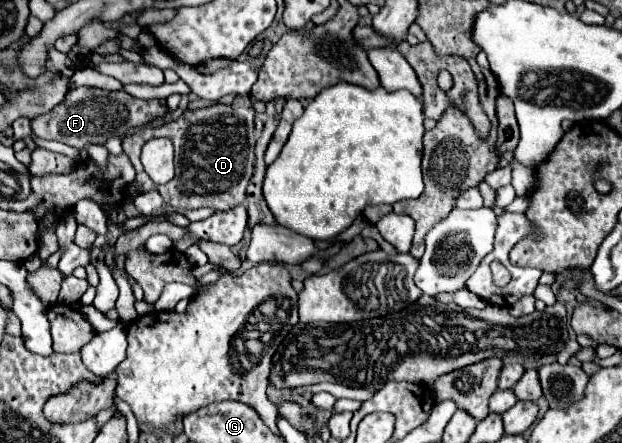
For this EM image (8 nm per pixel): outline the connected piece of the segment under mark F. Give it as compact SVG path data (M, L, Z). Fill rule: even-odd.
M70 88L68 96L62 104L58 104L54 110L30 120L30 126L38 138L58 140L58 142L64 142L74 148L84 148L90 142L104 144L110 136L122 138L124 136L122 132L126 132L130 128L140 128L140 126L148 124L150 120L154 120L156 116L164 114L166 110L168 108L160 100L138 100L130 94L126 94L124 90L108 92L108 90L100 90L100 88ZM94 100L102 100L102 108L98 108L98 102L94 104Z

